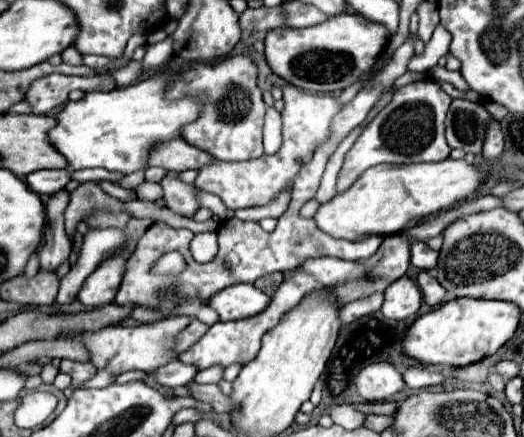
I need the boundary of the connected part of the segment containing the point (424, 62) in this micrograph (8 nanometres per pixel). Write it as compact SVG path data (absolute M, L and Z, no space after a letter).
M437 25L437 29L433 31L433 37L429 39L429 43L425 45L421 55L413 55L407 63L409 71L427 71L431 67L437 65L437 61L447 55L449 51L449 43L451 43L451 35L445 27Z

